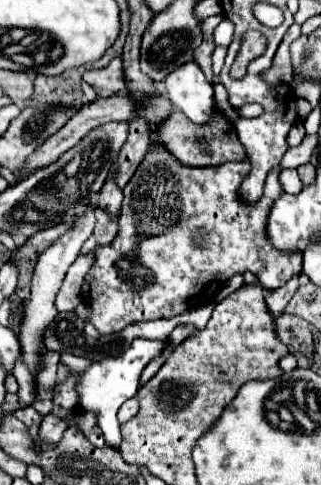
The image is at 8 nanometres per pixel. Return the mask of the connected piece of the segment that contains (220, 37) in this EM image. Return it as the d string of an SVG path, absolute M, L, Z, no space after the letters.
M226 18L220 22L220 26L214 30L214 44L216 46L228 46L232 42L232 22Z

